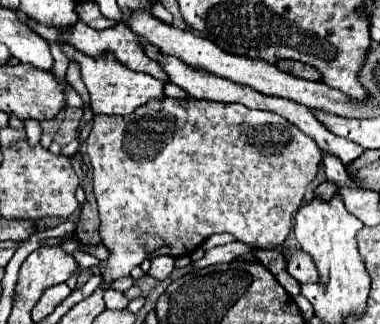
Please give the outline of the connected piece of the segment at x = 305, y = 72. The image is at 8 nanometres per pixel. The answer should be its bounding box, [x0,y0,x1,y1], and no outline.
[278,61,322,81]

